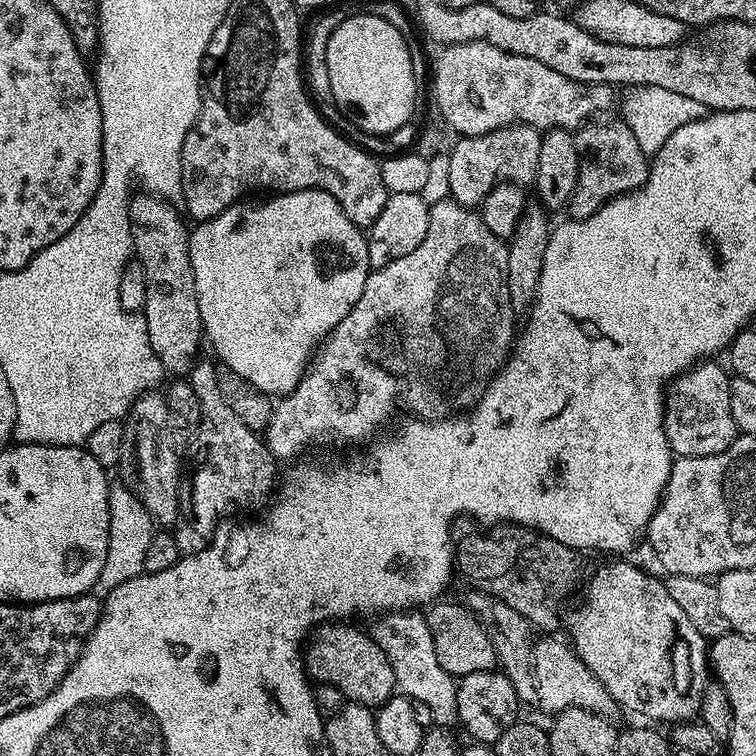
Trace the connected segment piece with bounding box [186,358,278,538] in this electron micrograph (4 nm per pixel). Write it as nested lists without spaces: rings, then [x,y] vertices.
[[[197,359],[190,373],[194,394],[198,394],[200,424],[194,437],[196,445],[192,448],[192,493],[186,496],[186,520],[188,516],[193,530],[208,538],[221,519],[231,513],[228,512],[231,508],[252,508],[259,500],[269,499],[278,484],[278,461],[258,433],[230,410],[218,387],[216,364],[204,359]]]

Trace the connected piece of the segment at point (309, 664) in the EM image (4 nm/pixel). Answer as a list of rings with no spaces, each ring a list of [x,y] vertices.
[[[329,622],[319,625],[319,627],[311,633],[310,639],[307,641],[306,647],[302,652],[305,669],[309,677],[311,677],[316,684],[338,686],[338,690],[342,690],[345,701],[369,706],[385,704],[397,691],[394,670],[390,666],[386,654],[382,654],[378,642],[374,642],[371,635],[369,635],[365,629],[363,632],[362,629],[355,628],[352,624],[355,623]]]

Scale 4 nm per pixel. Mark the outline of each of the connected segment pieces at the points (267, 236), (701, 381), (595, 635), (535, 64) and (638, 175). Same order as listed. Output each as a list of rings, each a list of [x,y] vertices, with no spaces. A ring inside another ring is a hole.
[[[311,188],[269,196],[272,197],[262,201],[261,204],[237,202],[226,210],[222,210],[222,214],[214,218],[199,221],[195,225],[196,228],[191,229],[188,245],[190,246],[190,266],[194,266],[194,290],[198,290],[198,310],[207,343],[212,343],[212,348],[216,351],[215,359],[221,364],[230,366],[234,374],[246,378],[250,386],[258,386],[258,390],[268,393],[273,398],[279,398],[296,389],[316,349],[332,333],[334,326],[338,326],[338,322],[342,322],[342,318],[350,314],[354,302],[362,298],[362,286],[366,286],[366,278],[372,268],[372,263],[368,253],[368,238],[365,229],[350,222],[350,218],[346,218],[346,210],[342,210],[342,206],[338,206],[338,202],[330,194]]]
[[[701,362],[695,368],[689,368],[681,376],[677,376],[667,389],[664,398],[664,433],[668,439],[668,447],[676,456],[709,456],[726,450],[736,441],[738,429],[734,422],[734,414],[730,414],[729,373],[719,368],[716,362]]]
[[[612,558],[609,564],[604,564],[592,577],[583,585],[584,601],[573,610],[567,613],[566,628],[568,624],[568,632],[570,643],[576,652],[582,658],[582,662],[586,662],[586,666],[598,678],[598,682],[602,682],[602,686],[608,693],[612,695],[612,699],[616,701],[621,709],[629,708],[632,712],[637,712],[640,716],[649,716],[652,720],[668,720],[667,722],[688,722],[693,719],[700,711],[700,699],[704,693],[705,684],[710,680],[710,661],[708,659],[709,645],[706,638],[698,630],[694,630],[694,625],[690,623],[690,618],[686,618],[686,613],[680,607],[678,602],[674,602],[674,598],[670,598],[670,590],[667,583],[663,579],[659,580],[656,576],[651,576],[648,572],[643,572],[640,568],[635,568],[632,564],[627,564],[624,558]]]
[[[485,40],[449,44],[441,52],[444,53],[437,58],[436,69],[433,67],[430,72],[432,92],[436,95],[434,104],[442,110],[442,117],[449,124],[451,131],[460,136],[481,136],[499,128],[507,128],[509,124],[528,124],[531,128],[541,130],[576,130],[587,125],[593,118],[599,117],[596,116],[599,112],[608,112],[612,108],[613,85],[574,82],[566,78],[566,74],[558,74],[558,70],[550,70],[550,66],[534,58],[510,54]]]
[[[616,118],[609,124],[596,123],[600,122],[589,123],[578,136],[580,149],[578,182],[574,186],[574,194],[566,209],[567,215],[573,220],[590,218],[608,200],[623,196],[635,188],[641,188],[648,177],[649,157],[642,150],[642,146],[638,146],[634,130],[630,130],[626,121],[623,118]]]

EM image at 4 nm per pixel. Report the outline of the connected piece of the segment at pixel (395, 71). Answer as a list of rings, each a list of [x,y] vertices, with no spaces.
[[[368,10],[361,16],[345,15],[338,30],[330,34],[330,42],[326,46],[326,70],[330,78],[332,104],[340,107],[352,119],[354,127],[372,136],[387,138],[392,133],[399,133],[416,108],[418,75],[411,64],[410,50],[402,34],[398,34],[398,30],[394,30],[394,26],[390,26],[384,16],[377,16]]]

